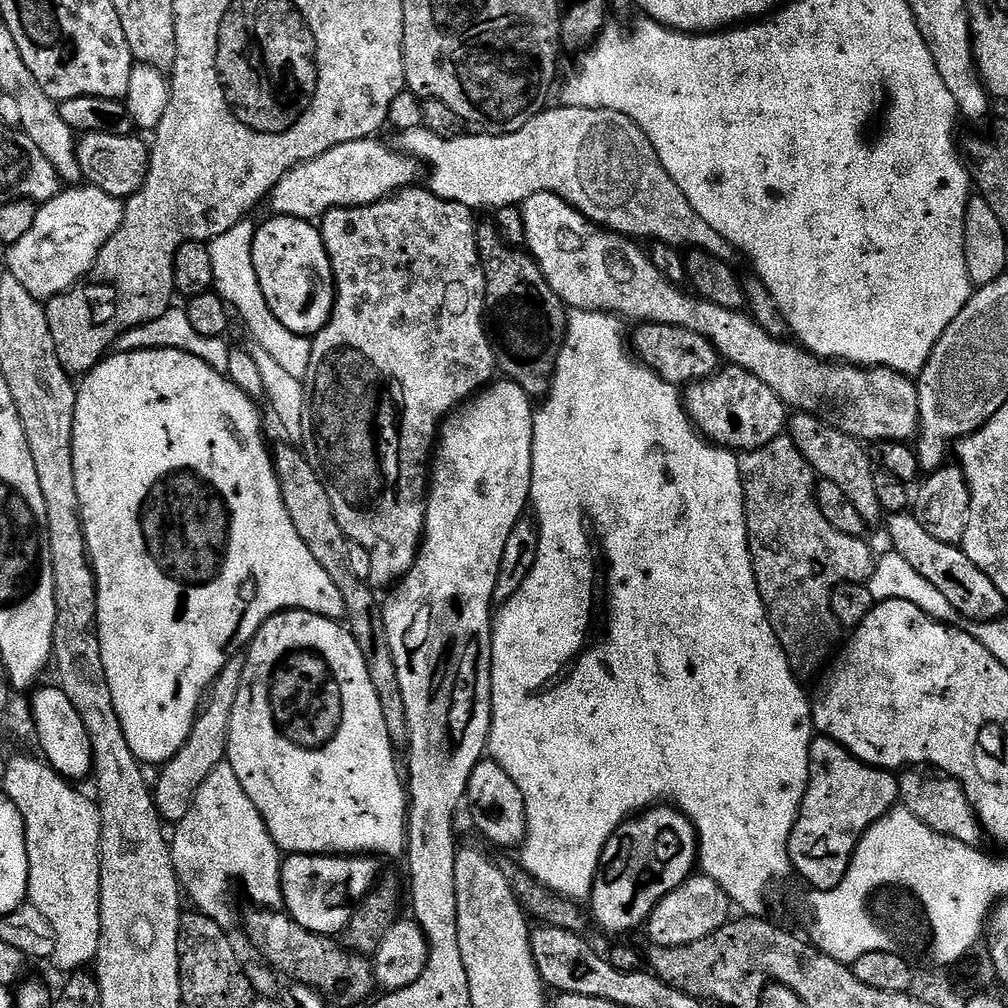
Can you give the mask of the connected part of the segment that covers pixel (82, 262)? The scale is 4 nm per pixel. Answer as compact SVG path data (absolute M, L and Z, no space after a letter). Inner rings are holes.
M68 186L52 200L39 205L30 231L8 249L7 271L34 298L47 302L81 283L96 264L100 251L119 232L124 221L123 199L91 186Z

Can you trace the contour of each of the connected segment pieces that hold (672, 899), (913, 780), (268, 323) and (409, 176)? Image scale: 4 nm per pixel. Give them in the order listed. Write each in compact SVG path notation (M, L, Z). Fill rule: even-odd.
M693 874L673 892L666 894L662 902L658 902L647 922L646 933L648 932L652 944L671 948L693 944L702 938L714 935L722 925L729 923L728 908L730 909L728 895L718 882L703 874Z
M904 770L899 773L900 799L899 803L908 808L930 830L943 836L954 838L958 842L966 842L966 846L980 848L986 833L983 824L976 817L974 806L959 780L952 779L947 774L932 774L927 776L924 770Z
M248 218L241 220L230 230L226 230L226 234L214 238L208 244L210 260L214 262L214 292L225 301L236 316L238 314L244 319L249 334L256 339L255 343L259 348L266 350L266 354L270 354L270 358L274 358L274 362L278 362L278 366L283 366L292 377L298 378L301 382L307 381L314 372L312 340L286 330L286 326L278 322L278 318L266 302L266 294L262 292L258 270L254 266L254 238L257 225L251 224L250 221Z
M380 138L355 140L342 146L334 146L326 150L326 154L299 164L297 168L288 171L273 188L270 197L270 205L272 204L273 208L271 211L277 216L293 216L299 220L316 222L335 208L359 208L362 204L377 204L379 200L386 200L389 196L415 185L417 163L413 157L397 150L393 145L392 148L383 144Z

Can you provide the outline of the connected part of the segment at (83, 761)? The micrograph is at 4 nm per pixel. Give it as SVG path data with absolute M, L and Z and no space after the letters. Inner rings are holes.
M59 686L44 687L37 687L30 696L36 727L35 739L40 740L43 759L69 782L80 782L76 780L84 780L87 776L89 779L94 772L90 734L67 694Z

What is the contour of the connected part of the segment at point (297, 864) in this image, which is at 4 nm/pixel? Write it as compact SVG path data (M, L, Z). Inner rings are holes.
M368 854L351 856L297 856L289 855L280 865L280 889L284 895L283 907L289 916L306 930L319 936L339 937L357 908L376 887L377 861Z

